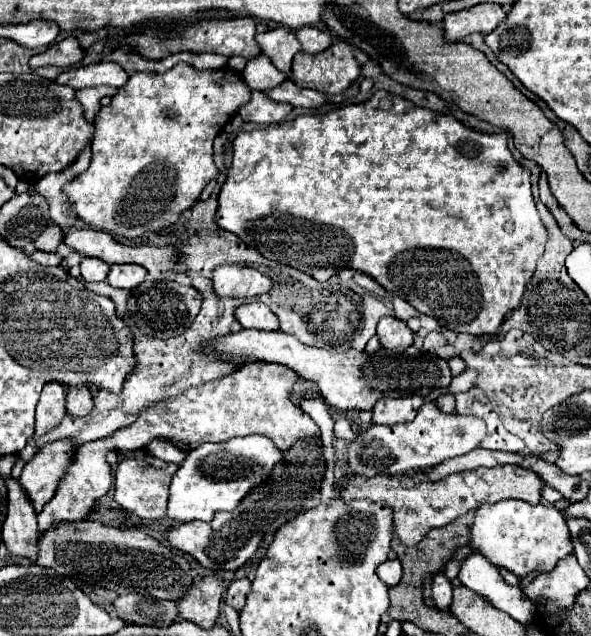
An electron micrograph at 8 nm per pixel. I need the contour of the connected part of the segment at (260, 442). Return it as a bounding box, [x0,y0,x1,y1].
[167,436,283,522]

